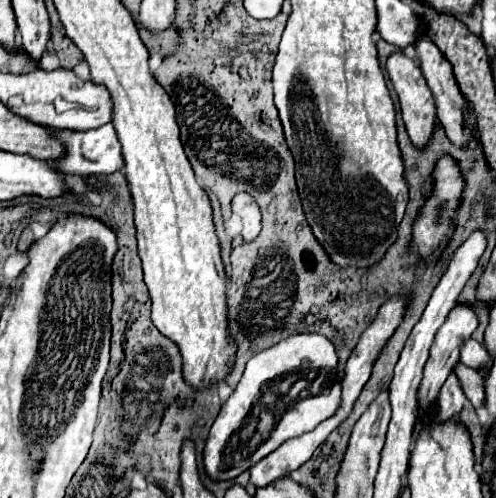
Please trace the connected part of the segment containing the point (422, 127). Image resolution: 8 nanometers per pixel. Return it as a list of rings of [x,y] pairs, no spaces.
[[[401,50],[393,52],[387,58],[387,74],[389,74],[391,82],[393,82],[393,88],[395,88],[397,96],[399,96],[403,122],[405,122],[405,128],[409,132],[409,138],[417,148],[421,148],[429,140],[429,136],[433,132],[433,126],[435,126],[435,120],[437,120],[435,108],[433,108],[435,100],[433,100],[433,94],[431,94],[431,90],[427,86],[427,80],[423,78],[423,72],[417,68],[417,64],[409,56],[405,56]]]

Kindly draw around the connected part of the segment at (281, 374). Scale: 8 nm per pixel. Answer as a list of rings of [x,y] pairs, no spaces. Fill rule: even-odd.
[[[293,334],[287,340],[281,340],[279,344],[255,354],[247,362],[235,392],[221,406],[217,420],[211,426],[203,452],[203,464],[207,474],[213,480],[231,480],[239,476],[241,472],[257,464],[261,458],[271,454],[275,448],[279,448],[285,440],[293,436],[301,436],[303,432],[313,430],[319,422],[333,416],[339,406],[339,396],[341,396],[341,384],[339,384],[337,354],[335,354],[335,346],[325,336]]]

